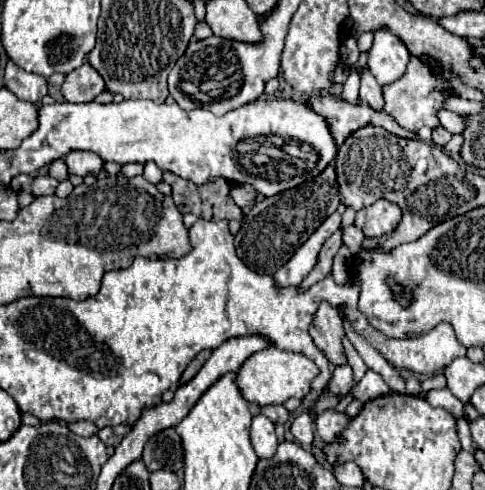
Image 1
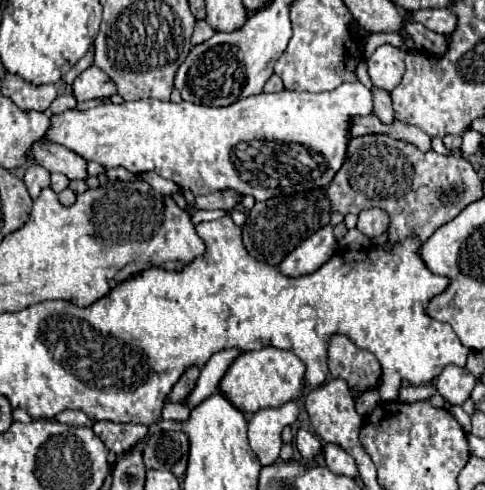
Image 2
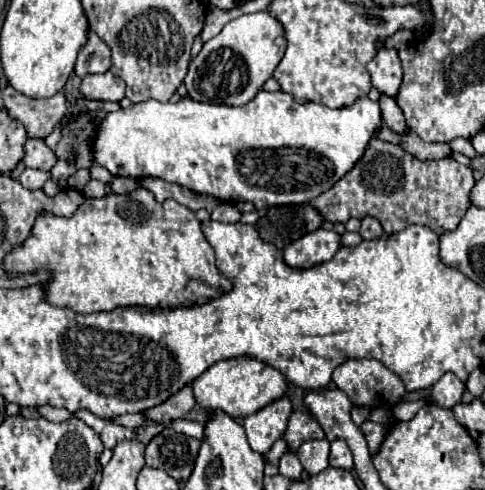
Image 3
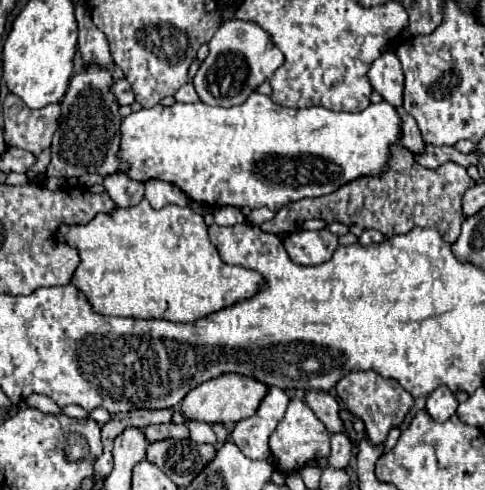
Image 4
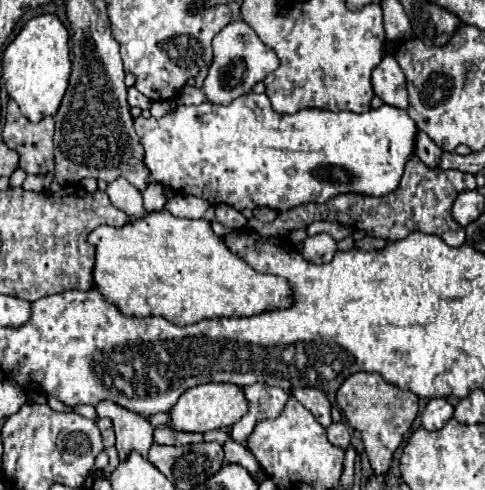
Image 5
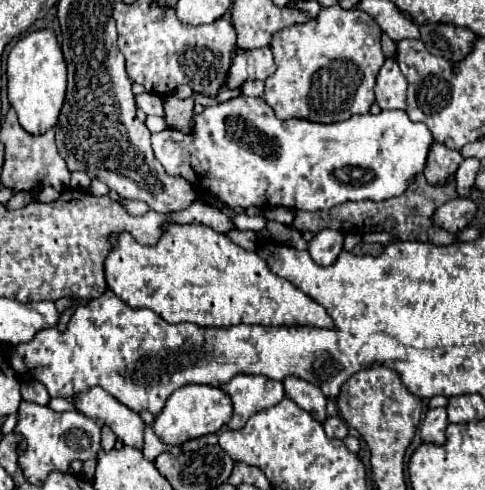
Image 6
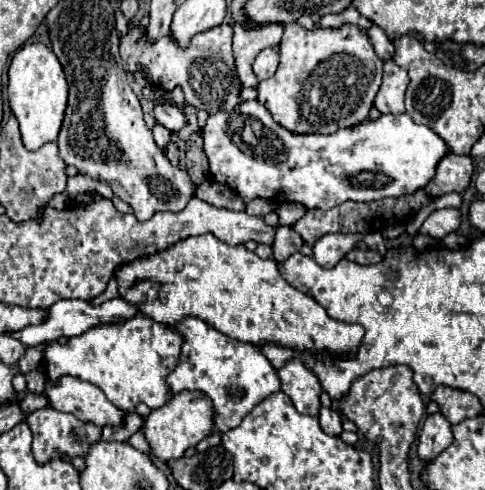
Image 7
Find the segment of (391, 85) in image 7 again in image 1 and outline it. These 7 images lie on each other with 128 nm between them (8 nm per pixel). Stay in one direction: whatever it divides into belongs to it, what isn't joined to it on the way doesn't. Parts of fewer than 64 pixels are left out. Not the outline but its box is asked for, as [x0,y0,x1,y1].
[368,30,410,86]

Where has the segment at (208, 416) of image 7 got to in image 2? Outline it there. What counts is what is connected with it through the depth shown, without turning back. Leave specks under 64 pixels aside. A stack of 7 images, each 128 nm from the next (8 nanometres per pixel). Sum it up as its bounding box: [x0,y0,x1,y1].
[218,348,304,412]

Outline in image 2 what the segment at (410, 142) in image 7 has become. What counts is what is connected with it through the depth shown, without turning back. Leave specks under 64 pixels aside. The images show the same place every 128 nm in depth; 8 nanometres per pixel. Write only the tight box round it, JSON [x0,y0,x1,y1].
[46,82,372,202]

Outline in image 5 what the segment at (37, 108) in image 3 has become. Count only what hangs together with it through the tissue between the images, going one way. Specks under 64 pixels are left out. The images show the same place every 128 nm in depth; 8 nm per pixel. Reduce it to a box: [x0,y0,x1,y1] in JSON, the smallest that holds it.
[2,100,54,174]

